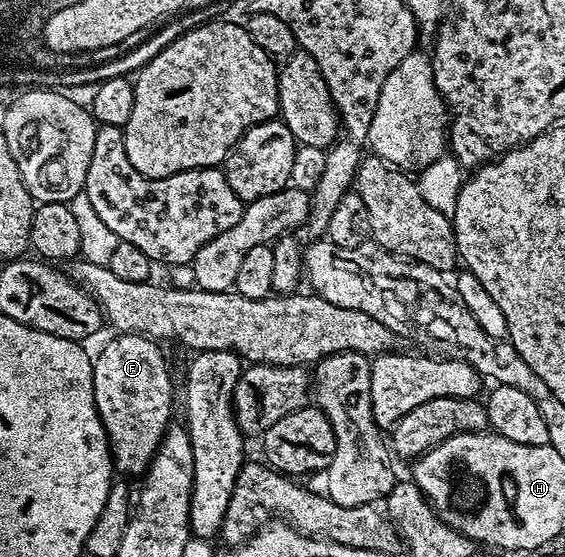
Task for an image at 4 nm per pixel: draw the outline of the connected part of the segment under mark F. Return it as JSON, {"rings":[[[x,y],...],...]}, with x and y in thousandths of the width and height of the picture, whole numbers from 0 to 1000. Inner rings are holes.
{"rings":[[[211,598],[165,648],[165,709],[189,768],[205,844],[251,853],[306,756],[306,686],[283,614],[248,598]]]}

